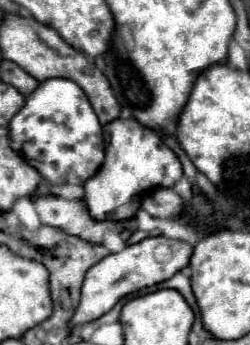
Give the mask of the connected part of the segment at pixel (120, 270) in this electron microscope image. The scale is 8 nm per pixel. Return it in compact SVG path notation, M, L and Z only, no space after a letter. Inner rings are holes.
M150 237L136 245L124 247L120 253L112 253L104 257L86 273L86 279L82 285L82 299L68 323L68 329L96 321L100 319L100 315L108 313L122 297L130 293L138 293L144 287L152 287L156 283L170 279L172 275L176 275L180 269L188 265L190 255L192 255L192 245L188 243L178 243L166 237Z

